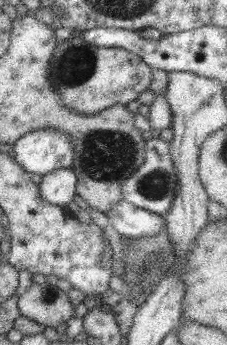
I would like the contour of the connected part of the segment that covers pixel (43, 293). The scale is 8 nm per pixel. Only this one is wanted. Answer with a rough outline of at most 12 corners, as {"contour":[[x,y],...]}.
{"contour":[[44,281],[16,300],[19,315],[56,327],[74,315],[67,292]]}

